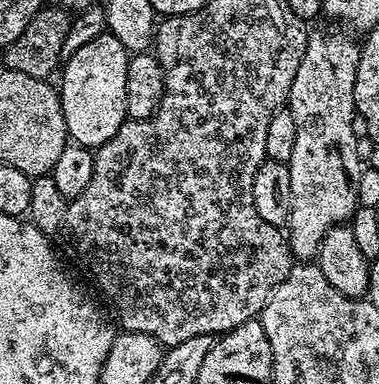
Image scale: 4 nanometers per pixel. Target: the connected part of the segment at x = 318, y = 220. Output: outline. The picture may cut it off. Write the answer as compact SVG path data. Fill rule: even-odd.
M311 32L307 37L305 54L301 66L297 66L297 78L289 97L290 111L295 113L297 122L297 142L287 164L289 182L293 186L293 210L289 225L289 243L291 254L296 261L311 262L318 257L319 244L329 230L346 225L347 220L359 208L357 198L359 174L359 140L355 137L357 113L353 98L353 82L357 78L360 45L354 44L347 36L339 32Z

